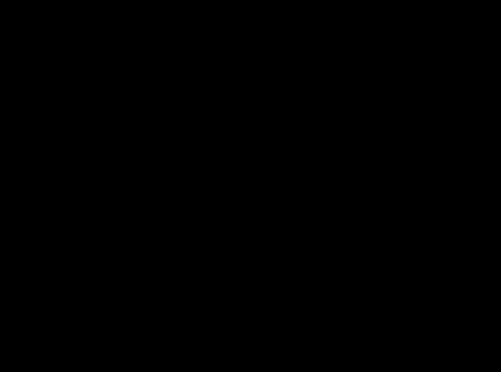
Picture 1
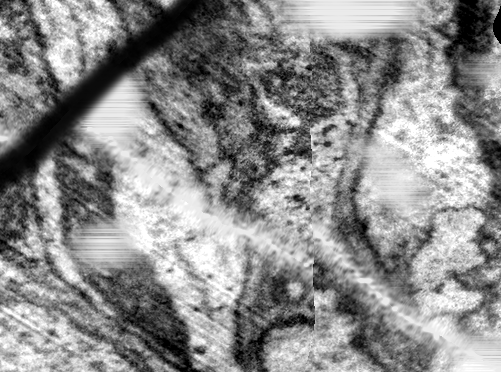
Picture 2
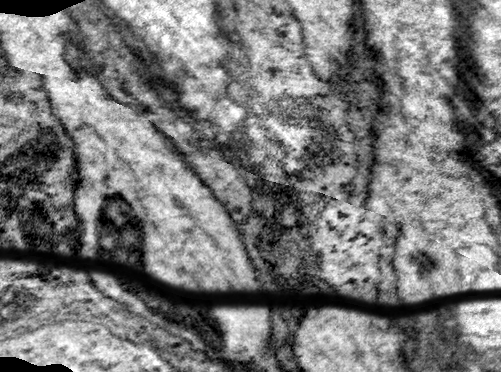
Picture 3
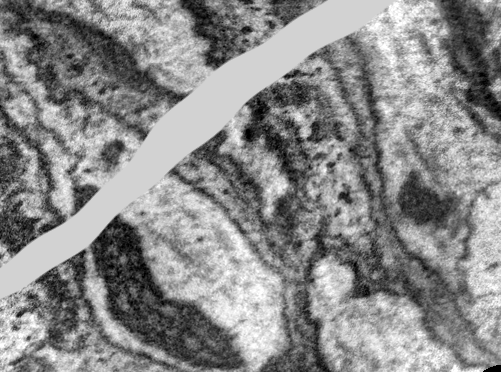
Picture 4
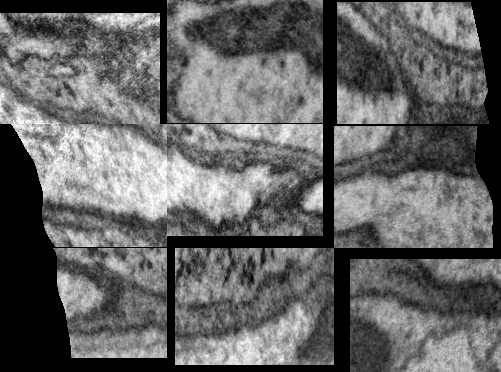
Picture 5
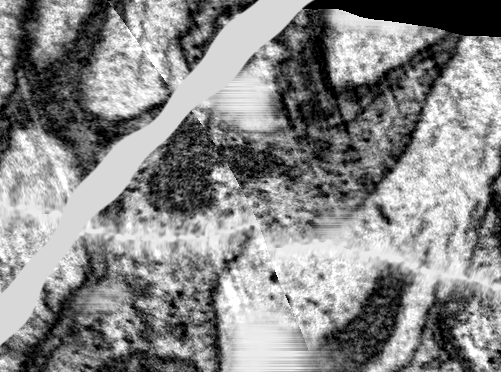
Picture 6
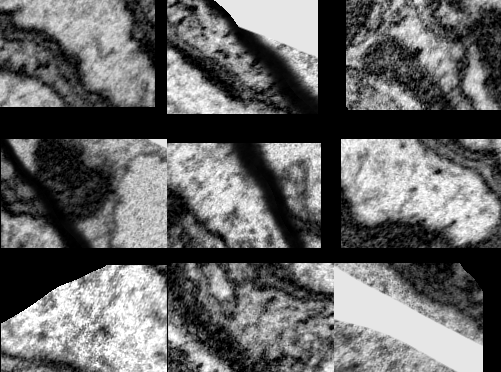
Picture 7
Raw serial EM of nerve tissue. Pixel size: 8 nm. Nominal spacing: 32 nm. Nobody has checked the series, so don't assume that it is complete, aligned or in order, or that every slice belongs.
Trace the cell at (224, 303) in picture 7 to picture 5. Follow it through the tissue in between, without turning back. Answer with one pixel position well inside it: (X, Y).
(59, 70)

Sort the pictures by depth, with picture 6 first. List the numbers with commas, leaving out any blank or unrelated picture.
6, 2, 3, 4, 5, 7

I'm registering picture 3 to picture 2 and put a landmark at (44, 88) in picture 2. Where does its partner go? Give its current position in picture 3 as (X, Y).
(39, 107)

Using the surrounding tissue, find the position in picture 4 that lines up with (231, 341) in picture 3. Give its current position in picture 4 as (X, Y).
(259, 366)

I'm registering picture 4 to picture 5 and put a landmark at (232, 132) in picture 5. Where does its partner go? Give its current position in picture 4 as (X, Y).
(214, 207)

